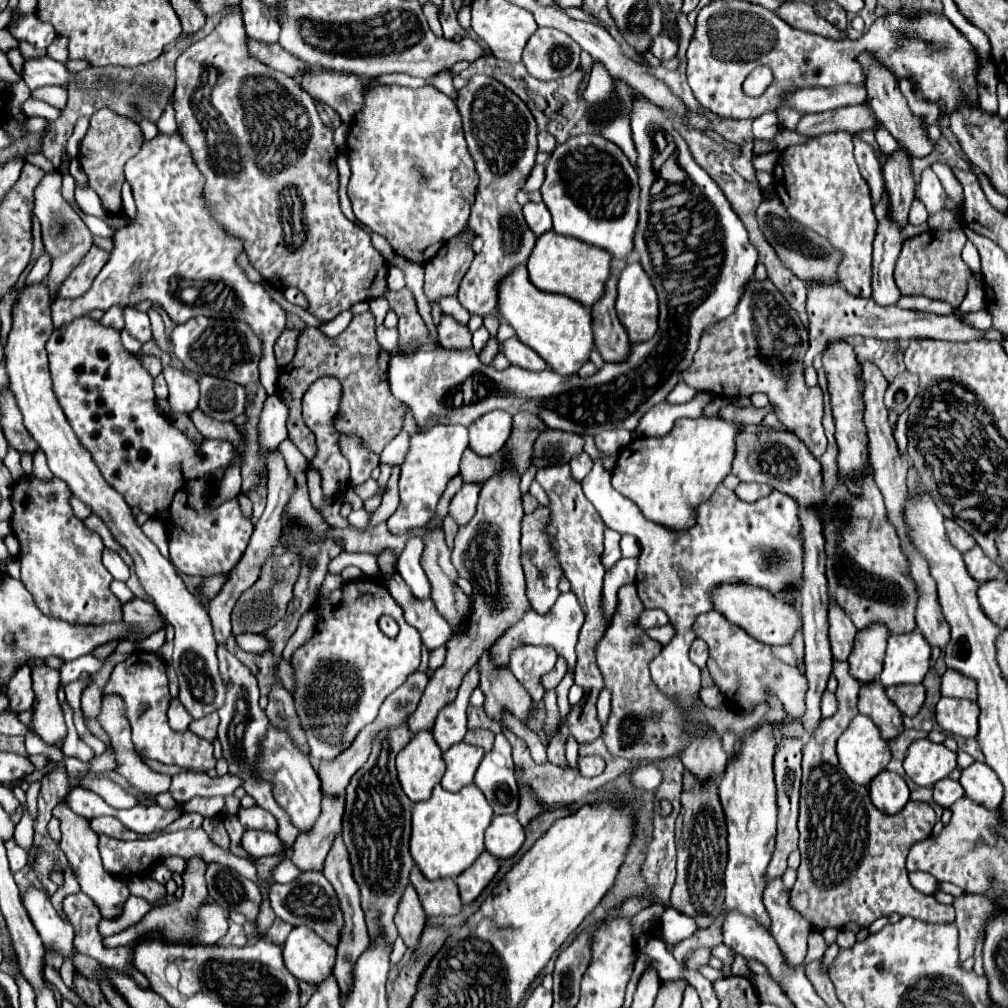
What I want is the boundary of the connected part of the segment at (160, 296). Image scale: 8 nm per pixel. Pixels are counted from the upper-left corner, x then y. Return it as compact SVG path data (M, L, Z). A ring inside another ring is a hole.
M179 131L171 135L157 133L151 141L145 141L141 151L133 159L127 161L125 179L131 183L131 189L133 189L133 197L137 203L137 217L131 225L117 231L113 239L115 249L111 251L111 257L105 269L95 277L89 291L77 299L53 301L51 311L53 311L55 329L57 325L65 325L65 321L73 321L73 317L87 315L93 309L107 311L109 307L119 303L133 307L135 303L145 299L151 299L153 303L163 305L163 309L169 313L169 317L175 323L185 323L197 315L215 317L215 311L225 311L223 315L253 325L253 331L265 341L265 357L261 359L261 365L259 365L261 385L265 387L269 395L273 395L277 391L277 375L279 375L275 355L273 355L273 345L277 337L281 335L281 331L285 329L285 323L287 323L285 309L277 301L273 301L261 285L251 283L245 271L241 269L241 265L237 263L237 257L245 251L243 241L227 233L223 225L207 209L207 203L203 197L205 177L197 169L191 149L189 145L185 145L181 133Z

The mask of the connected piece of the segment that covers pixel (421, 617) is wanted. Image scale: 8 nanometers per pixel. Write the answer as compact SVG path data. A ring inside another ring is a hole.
M379 573L379 581L387 587L391 597L401 605L405 613L405 621L413 625L425 643L427 649L437 649L445 645L445 641L451 637L451 627L449 623L439 615L435 609L435 603L431 599L419 599L413 595L411 587L399 577L399 573L387 575Z

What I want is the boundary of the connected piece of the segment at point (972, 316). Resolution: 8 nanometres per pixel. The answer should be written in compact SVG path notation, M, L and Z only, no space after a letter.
M959 309L953 311L957 317L961 317L963 321L967 321L967 325L973 325L975 329L981 329L981 331L989 331L991 329L991 317L989 317L989 311L983 309L983 311L973 311L973 313L961 313Z

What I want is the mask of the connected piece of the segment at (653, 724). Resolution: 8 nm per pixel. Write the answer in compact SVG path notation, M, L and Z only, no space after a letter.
M633 583L619 589L619 607L611 625L597 647L597 665L603 673L605 687L611 689L611 713L603 729L603 741L613 755L623 755L629 761L663 759L663 755L679 755L679 749L689 745L689 733L683 721L683 709L675 699L663 695L649 675L649 663L661 653L663 645L647 637L635 627L635 619L643 611Z

